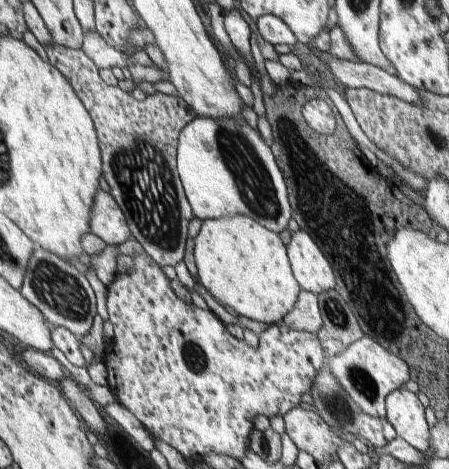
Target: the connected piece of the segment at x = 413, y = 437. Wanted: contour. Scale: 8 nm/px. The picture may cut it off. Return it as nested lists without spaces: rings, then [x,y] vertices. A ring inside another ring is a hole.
[[[396,389],[386,398],[387,416],[388,420],[396,427],[399,431],[399,435],[417,448],[423,453],[428,452],[428,424],[426,424],[426,418],[424,418],[424,406],[422,402],[416,400],[416,393],[404,389]]]

